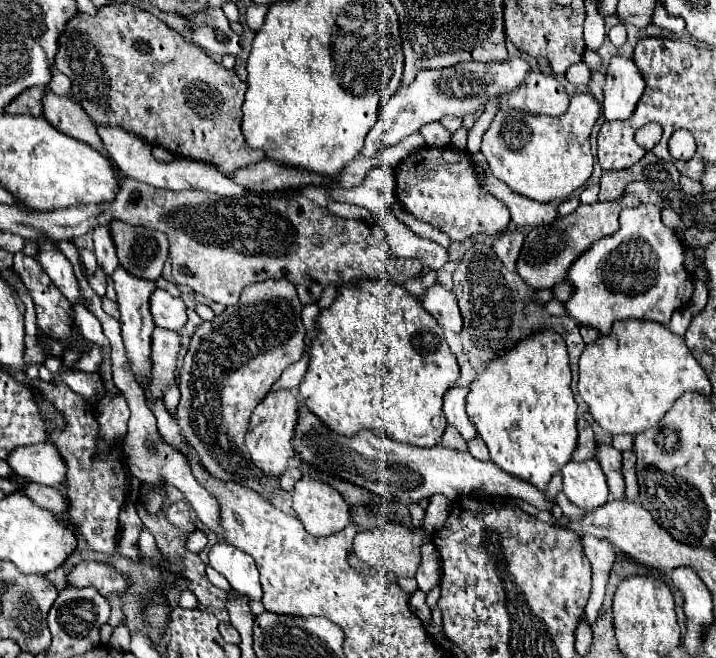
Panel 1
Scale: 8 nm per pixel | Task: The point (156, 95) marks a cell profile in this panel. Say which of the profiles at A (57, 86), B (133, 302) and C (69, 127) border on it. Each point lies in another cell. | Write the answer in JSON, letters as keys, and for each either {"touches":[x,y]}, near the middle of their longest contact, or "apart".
{"A":{"touches":[65,76]},"B":"apart","C":{"touches":[83,109]}}

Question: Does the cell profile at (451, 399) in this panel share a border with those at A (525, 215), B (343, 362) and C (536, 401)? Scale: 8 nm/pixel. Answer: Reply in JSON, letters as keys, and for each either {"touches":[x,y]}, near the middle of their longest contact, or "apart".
{"A":"apart","B":{"touches":[442,404]},"C":{"touches":[467,413]}}

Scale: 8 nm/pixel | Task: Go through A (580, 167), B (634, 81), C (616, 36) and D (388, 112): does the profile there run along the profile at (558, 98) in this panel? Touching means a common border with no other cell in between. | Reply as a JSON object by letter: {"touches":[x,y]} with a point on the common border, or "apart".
{"A":{"touches":[536,113]},"B":"apart","C":"apart","D":{"touches":[517,85]}}

